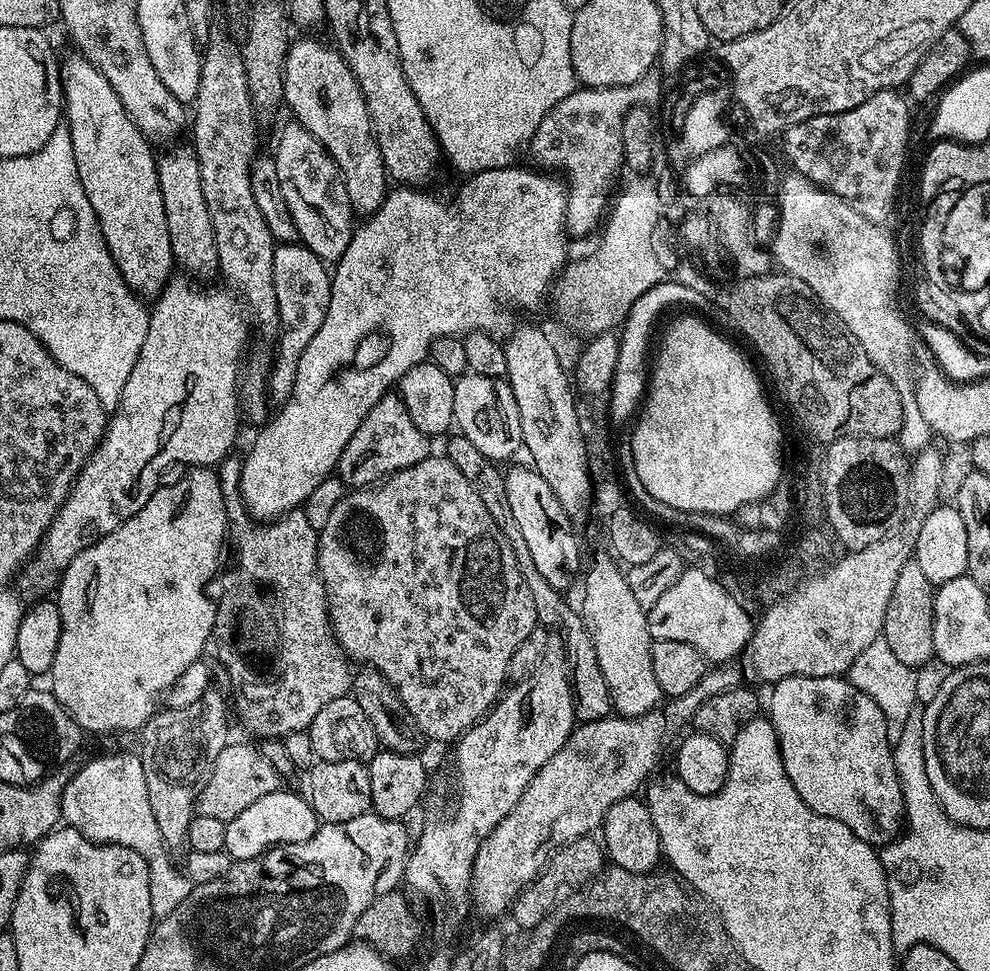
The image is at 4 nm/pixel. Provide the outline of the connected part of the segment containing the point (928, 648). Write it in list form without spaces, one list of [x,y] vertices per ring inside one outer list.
[[[915,558],[906,562],[898,573],[898,582],[894,582],[894,594],[890,594],[890,606],[886,606],[886,618],[882,633],[886,645],[893,650],[895,657],[912,669],[919,669],[933,659],[932,650],[932,598],[934,585],[922,566],[918,566]]]

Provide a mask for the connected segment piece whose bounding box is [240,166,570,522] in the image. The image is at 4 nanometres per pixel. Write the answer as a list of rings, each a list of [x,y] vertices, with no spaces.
[[[535,167],[516,168],[487,168],[484,172],[473,172],[467,177],[468,180],[456,192],[456,197],[447,204],[440,196],[432,192],[424,192],[420,186],[396,186],[385,196],[382,206],[370,217],[363,221],[364,224],[353,231],[350,238],[350,246],[346,246],[346,254],[335,261],[334,271],[331,273],[332,289],[330,290],[329,309],[326,310],[326,318],[310,344],[302,352],[298,361],[297,378],[294,381],[293,392],[289,394],[288,400],[279,405],[280,413],[273,415],[259,429],[256,441],[248,452],[248,457],[243,457],[240,466],[240,493],[244,499],[244,507],[257,522],[271,522],[279,520],[288,512],[295,512],[315,494],[320,488],[320,483],[328,475],[337,471],[340,463],[342,450],[346,450],[346,442],[362,426],[362,418],[370,414],[374,402],[378,402],[389,395],[391,386],[399,385],[400,379],[414,366],[425,363],[429,359],[432,344],[443,336],[463,337],[469,332],[487,332],[489,334],[508,334],[513,331],[512,312],[519,308],[536,308],[544,299],[549,299],[550,289],[554,281],[569,263],[568,243],[570,237],[564,227],[566,222],[566,206],[568,205],[568,190],[563,179],[552,174],[545,174]]]

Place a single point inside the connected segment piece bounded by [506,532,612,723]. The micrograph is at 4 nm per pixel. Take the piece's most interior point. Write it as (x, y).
(591, 696)

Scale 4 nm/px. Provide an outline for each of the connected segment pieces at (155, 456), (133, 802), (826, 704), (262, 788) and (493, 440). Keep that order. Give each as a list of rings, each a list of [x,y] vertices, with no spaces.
[[[176,274],[155,297],[148,317],[146,342],[142,342],[138,362],[134,362],[134,370],[130,370],[126,386],[122,386],[122,398],[111,413],[104,439],[80,469],[44,541],[35,549],[30,561],[30,587],[55,589],[65,566],[82,550],[86,550],[86,546],[118,530],[122,522],[146,506],[148,499],[161,487],[160,475],[171,464],[179,460],[192,460],[188,462],[216,466],[235,449],[232,447],[236,444],[236,435],[242,425],[238,391],[242,368],[236,363],[243,358],[244,347],[248,344],[250,320],[235,295],[229,294],[223,287],[208,287],[212,286],[201,286],[187,274]]]
[[[120,752],[108,754],[88,761],[75,775],[72,774],[63,790],[60,803],[61,819],[74,829],[78,829],[84,837],[97,844],[116,844],[126,846],[138,853],[147,862],[147,878],[149,878],[150,904],[155,919],[169,916],[182,904],[193,890],[193,882],[177,866],[170,855],[162,832],[155,821],[154,812],[150,809],[149,794],[146,789],[144,763],[137,753]]]
[[[783,676],[781,680],[771,685],[770,692],[772,692],[772,701],[769,704],[767,701],[766,712],[768,708],[767,715],[771,719],[776,736],[780,739],[782,766],[786,770],[794,790],[798,790],[802,802],[806,802],[806,806],[810,806],[810,810],[814,810],[826,818],[840,820],[846,826],[850,826],[850,830],[854,830],[854,834],[858,834],[858,838],[862,838],[862,842],[873,846],[892,843],[900,835],[904,826],[904,803],[902,802],[902,786],[898,782],[898,774],[894,770],[892,745],[887,740],[886,718],[883,717],[877,702],[874,702],[862,690],[856,689],[844,676]]]
[[[229,742],[224,745],[222,754],[212,767],[212,773],[208,775],[208,780],[204,784],[204,790],[200,797],[196,799],[196,810],[199,815],[206,818],[218,818],[222,821],[230,821],[238,818],[246,806],[258,802],[265,794],[281,791],[282,778],[270,762],[260,753],[259,747],[253,744],[235,744]]]
[[[471,371],[459,377],[454,383],[452,419],[459,435],[468,438],[475,449],[492,461],[508,460],[516,451],[521,451],[524,443],[522,422],[518,418],[518,402],[514,400],[507,379],[486,377]]]

